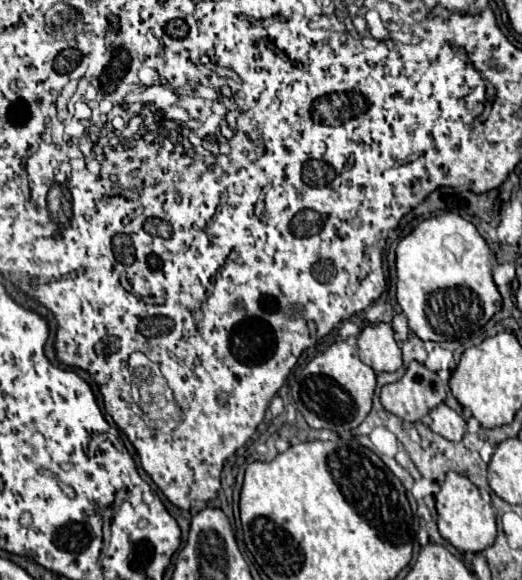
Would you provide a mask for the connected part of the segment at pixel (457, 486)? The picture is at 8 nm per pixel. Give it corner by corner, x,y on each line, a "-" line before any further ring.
449,472
445,482
441,484
439,494
435,496
435,506
439,514
439,532
441,536
461,552
481,552
495,542
497,524
495,510
489,502
485,502
477,490
477,486
463,474

